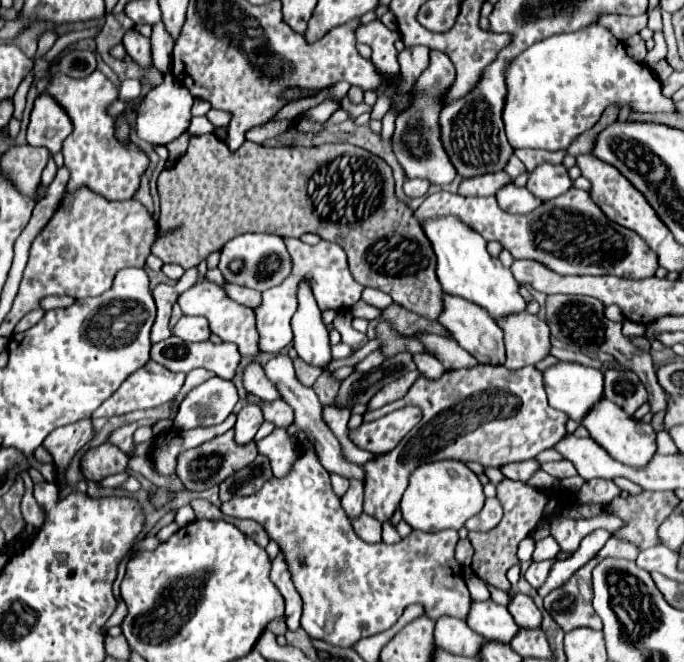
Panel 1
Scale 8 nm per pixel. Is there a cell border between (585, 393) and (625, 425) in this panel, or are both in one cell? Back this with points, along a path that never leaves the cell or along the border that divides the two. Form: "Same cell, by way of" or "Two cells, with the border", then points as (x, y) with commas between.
Two cells, with the border (581, 424), (584, 421), (584, 418), (590, 413), (590, 410), (594, 408), (594, 406), (596, 406), (598, 402), (601, 402), (603, 399), (605, 399)

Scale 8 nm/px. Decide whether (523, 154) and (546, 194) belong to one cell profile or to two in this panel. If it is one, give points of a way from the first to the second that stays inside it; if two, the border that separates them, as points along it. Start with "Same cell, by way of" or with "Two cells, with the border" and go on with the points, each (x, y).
Two cells, with the border (528, 174), (530, 172), (533, 172), (533, 169), (536, 169), (536, 166), (539, 166), (543, 163), (552, 163), (555, 165), (560, 165), (562, 163)

